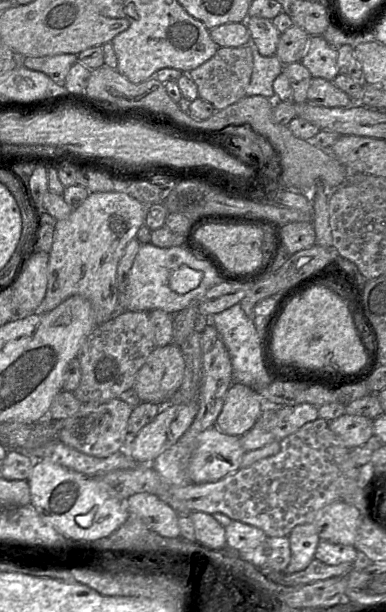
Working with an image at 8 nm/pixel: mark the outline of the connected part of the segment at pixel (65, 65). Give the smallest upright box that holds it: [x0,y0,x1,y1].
[20,54,77,87]

